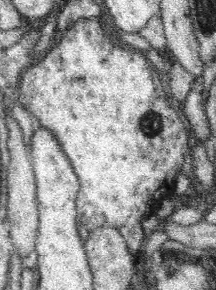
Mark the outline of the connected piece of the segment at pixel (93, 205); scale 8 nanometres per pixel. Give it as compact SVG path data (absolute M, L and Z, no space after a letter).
M95 16L80 18L74 26L70 26L64 31L60 42L49 52L40 63L36 63L33 66L30 65L27 69L23 70L16 101L38 120L40 127L50 130L50 134L58 140L62 152L66 154L68 163L72 164L72 170L78 176L79 181L79 192L77 193L76 201L77 216L79 219L78 225L88 229L88 231L92 231L100 226L117 229L120 235L126 240L126 246L135 259L137 258L137 254L140 253L140 247L142 247L144 239L148 237L142 227L142 220L154 215L162 199L175 191L174 177L178 175L180 167L184 163L184 155L191 149L190 141L186 139L187 134L185 133L184 125L178 118L178 115L168 105L159 74L151 66L146 53L134 49L130 45L123 46L115 42L105 33L99 18Z

